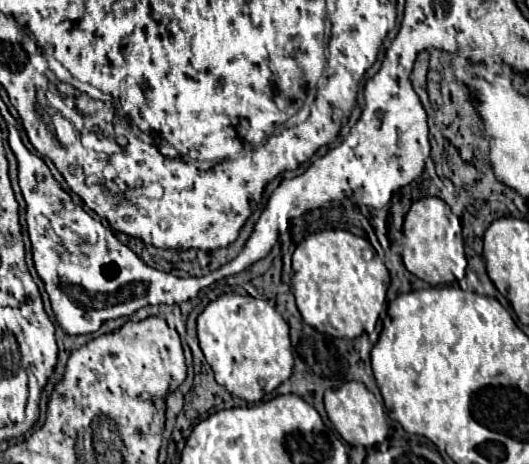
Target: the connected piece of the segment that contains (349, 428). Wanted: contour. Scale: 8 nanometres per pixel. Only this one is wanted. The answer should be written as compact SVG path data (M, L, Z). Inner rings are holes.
M345 382L337 390L327 390L325 392L325 410L327 410L327 416L329 416L331 424L335 426L335 430L351 446L361 444L361 446L369 448L369 446L383 442L389 434L385 410L383 410L381 402L375 398L375 394L365 388L363 382Z

